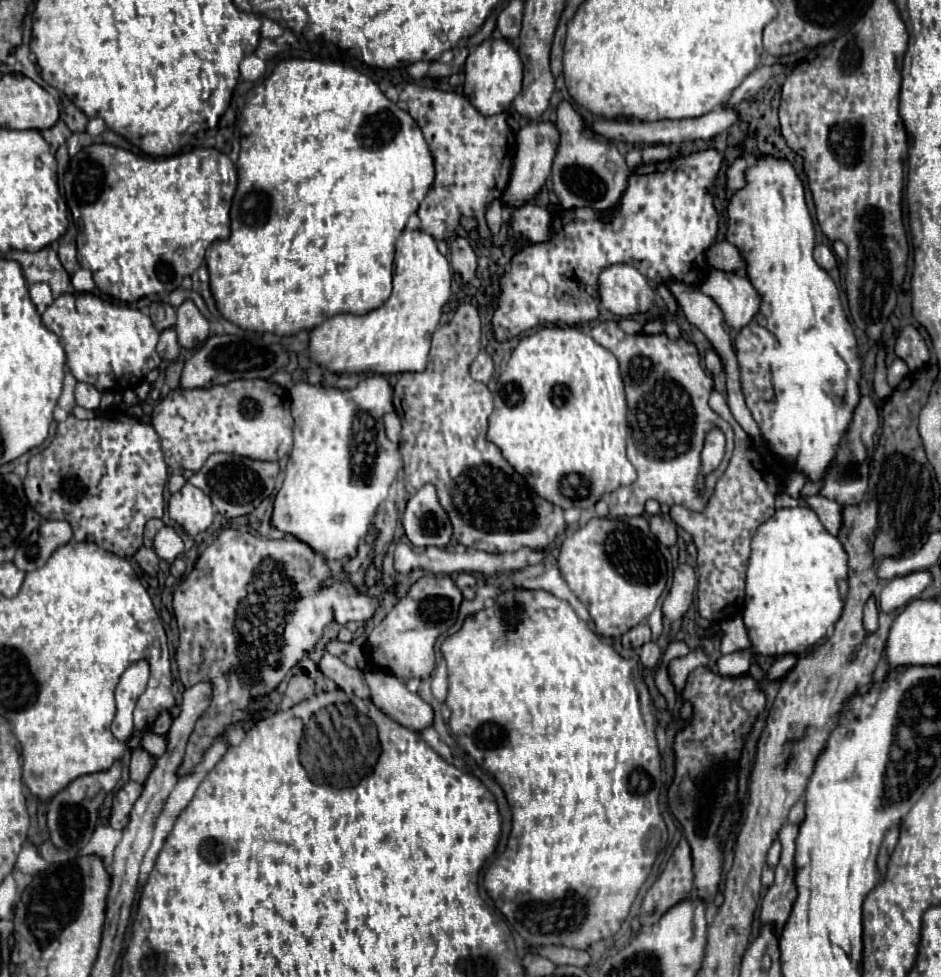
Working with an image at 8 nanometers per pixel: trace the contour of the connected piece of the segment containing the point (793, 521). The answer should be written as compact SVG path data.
M777 509L771 519L759 525L751 541L747 613L743 611L751 647L719 657L717 667L739 667L739 675L743 675L749 671L751 657L755 655L797 655L817 645L841 617L847 573L849 565L843 545L821 525L813 509Z

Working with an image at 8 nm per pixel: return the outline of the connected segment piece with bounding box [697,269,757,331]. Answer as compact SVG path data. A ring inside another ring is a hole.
M711 269L707 279L697 287L715 301L715 305L723 311L725 323L735 331L745 327L757 313L757 293L743 273Z

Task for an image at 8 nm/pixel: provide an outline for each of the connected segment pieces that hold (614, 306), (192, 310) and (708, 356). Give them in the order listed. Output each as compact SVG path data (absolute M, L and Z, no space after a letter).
M611 265L599 273L601 305L617 317L647 313L653 305L653 289L631 265Z
M191 299L179 305L175 331L179 345L185 349L193 349L209 337L209 321L199 313L199 309Z
M707 351L705 353L705 367L711 371L711 373L719 373L723 371L723 363L719 359L719 355L715 351Z

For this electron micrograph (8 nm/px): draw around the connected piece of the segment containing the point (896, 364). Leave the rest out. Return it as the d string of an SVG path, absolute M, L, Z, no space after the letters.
M895 359L895 361L889 365L889 369L887 369L887 381L889 381L891 387L897 387L897 385L903 381L903 377L907 377L909 373L910 370L909 367L907 367L907 363L905 363L903 359Z

